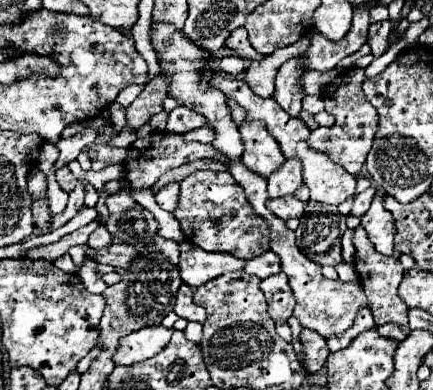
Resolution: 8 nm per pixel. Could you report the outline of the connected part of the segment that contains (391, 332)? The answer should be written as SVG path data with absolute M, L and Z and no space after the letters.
M384 324L384 326L378 326L376 330L380 330L380 334L382 334L382 338L390 338L390 340L404 340L406 336L404 336L404 332L396 326L396 324Z

